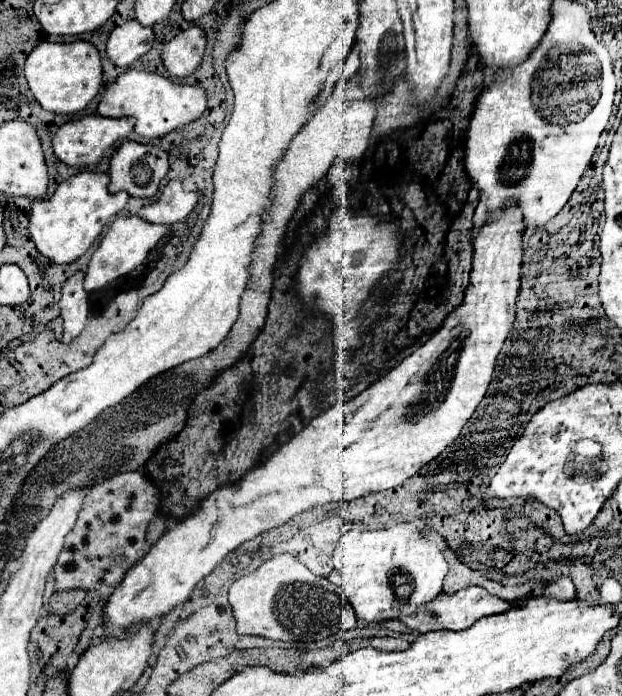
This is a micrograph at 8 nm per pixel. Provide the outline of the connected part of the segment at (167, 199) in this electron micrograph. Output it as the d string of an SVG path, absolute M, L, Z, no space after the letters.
M169 181L161 193L161 199L143 207L137 213L137 217L145 219L147 223L173 225L185 221L195 205L197 205L195 191L185 191L181 181Z

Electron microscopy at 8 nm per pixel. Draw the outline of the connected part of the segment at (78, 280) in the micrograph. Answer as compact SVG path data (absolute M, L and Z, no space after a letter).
M77 271L71 275L65 285L63 285L63 295L59 301L61 307L61 317L63 317L63 335L61 343L69 345L85 327L87 313L89 313L89 303L87 303L87 291L83 289L83 271Z

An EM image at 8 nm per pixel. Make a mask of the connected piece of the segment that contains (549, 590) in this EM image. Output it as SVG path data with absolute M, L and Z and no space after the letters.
M561 577L553 583L545 583L545 597L553 597L553 599L561 599L561 601L573 601L577 597L575 585L569 577Z

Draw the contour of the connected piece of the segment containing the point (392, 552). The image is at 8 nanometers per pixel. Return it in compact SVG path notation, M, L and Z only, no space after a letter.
M399 523L381 531L347 531L333 553L333 565L341 575L343 593L365 623L413 615L415 609L443 593L441 581L443 571L447 571L443 553L419 533L415 523Z

